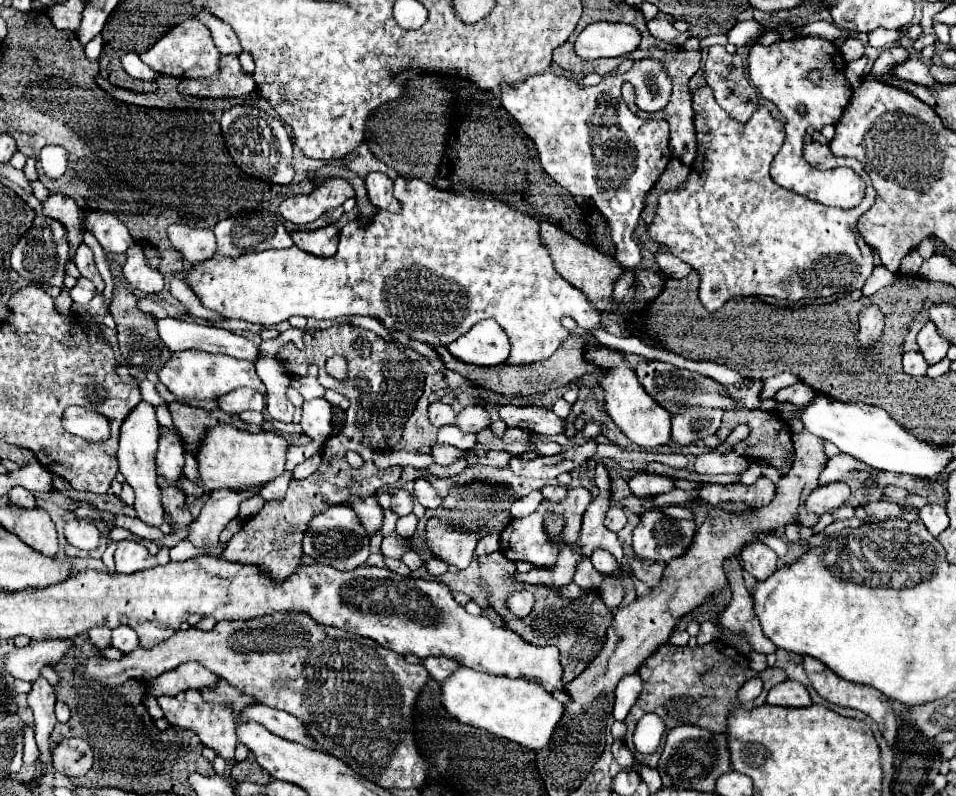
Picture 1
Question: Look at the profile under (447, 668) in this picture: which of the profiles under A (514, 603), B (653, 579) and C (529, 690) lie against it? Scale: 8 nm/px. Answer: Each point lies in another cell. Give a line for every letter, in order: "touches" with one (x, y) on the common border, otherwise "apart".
A: apart
B: apart
C: touches (451, 674)

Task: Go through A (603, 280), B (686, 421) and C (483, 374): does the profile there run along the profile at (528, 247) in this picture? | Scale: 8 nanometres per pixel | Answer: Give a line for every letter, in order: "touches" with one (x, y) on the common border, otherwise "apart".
A: touches (563, 277)
B: apart
C: touches (540, 360)

